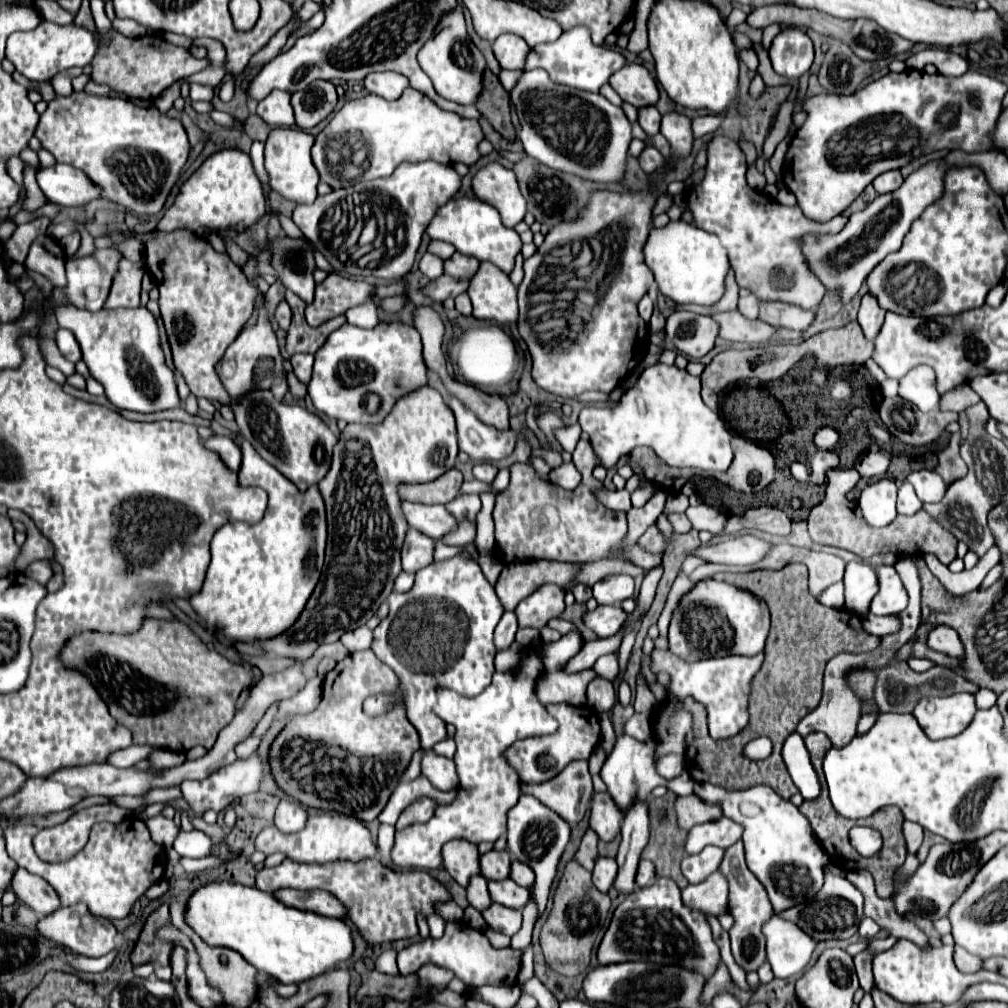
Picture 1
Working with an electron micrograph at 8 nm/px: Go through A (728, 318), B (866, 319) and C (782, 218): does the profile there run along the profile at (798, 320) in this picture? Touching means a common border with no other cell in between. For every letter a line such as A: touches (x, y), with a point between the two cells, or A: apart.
A: touches (767, 323)
B: apart
C: touches (789, 303)

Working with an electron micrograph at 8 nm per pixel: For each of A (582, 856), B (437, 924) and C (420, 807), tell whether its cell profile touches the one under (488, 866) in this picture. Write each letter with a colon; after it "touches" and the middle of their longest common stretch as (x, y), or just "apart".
A: apart
B: apart
C: apart

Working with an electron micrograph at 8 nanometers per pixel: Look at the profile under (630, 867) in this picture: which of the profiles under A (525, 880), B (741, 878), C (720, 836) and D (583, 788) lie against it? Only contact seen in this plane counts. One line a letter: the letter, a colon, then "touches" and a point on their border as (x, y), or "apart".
A: apart
B: apart
C: apart
D: apart

